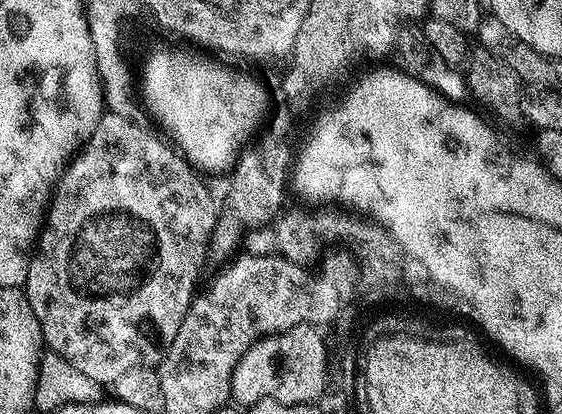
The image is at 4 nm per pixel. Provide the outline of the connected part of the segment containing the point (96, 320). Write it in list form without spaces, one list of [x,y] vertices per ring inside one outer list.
[[[104,111],[97,122],[97,130],[75,153],[75,159],[67,165],[67,169],[55,185],[47,215],[39,239],[33,249],[31,265],[27,271],[25,295],[37,322],[43,331],[43,343],[50,351],[56,352],[69,366],[81,370],[93,382],[104,386],[114,385],[115,379],[125,370],[133,370],[133,366],[149,366],[155,368],[167,352],[167,345],[177,338],[177,330],[189,310],[191,301],[197,295],[195,283],[199,280],[199,267],[209,260],[209,241],[217,219],[217,200],[211,197],[209,189],[203,185],[204,177],[197,174],[182,155],[166,139],[154,136],[147,128],[142,128],[130,115],[122,116],[116,112]]]

